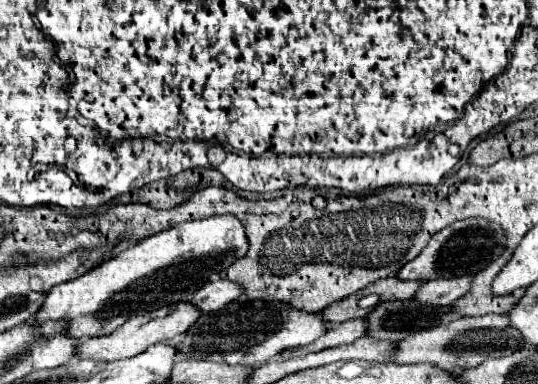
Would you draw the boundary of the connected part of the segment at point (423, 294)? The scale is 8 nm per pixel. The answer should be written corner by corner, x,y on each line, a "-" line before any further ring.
463,275
461,279
437,279
437,281
427,281
423,287
417,289
413,301
421,305
451,305
455,299
465,295
471,287
471,277

